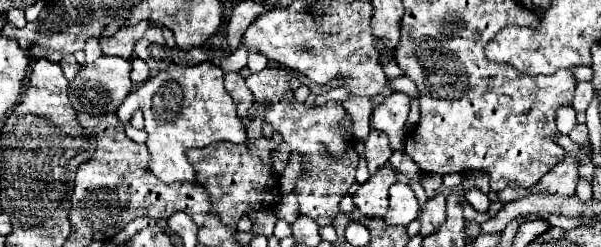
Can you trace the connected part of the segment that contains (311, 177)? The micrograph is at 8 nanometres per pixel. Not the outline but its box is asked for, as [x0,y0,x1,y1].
[247,65,359,227]

